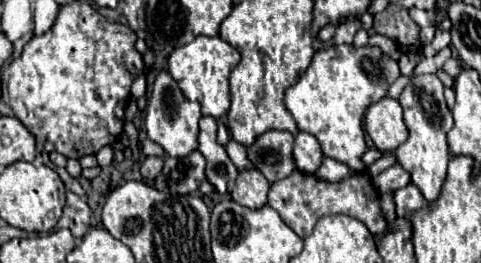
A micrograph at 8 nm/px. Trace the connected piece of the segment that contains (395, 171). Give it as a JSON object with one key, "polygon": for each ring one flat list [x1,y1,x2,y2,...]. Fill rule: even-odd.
{"polygon":[[399,164,391,166,389,170,385,170,385,172,381,172,379,176,373,178,373,186,379,190,379,194,405,188,409,182,411,182,409,180,409,174]]}

